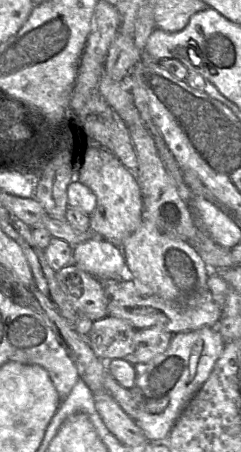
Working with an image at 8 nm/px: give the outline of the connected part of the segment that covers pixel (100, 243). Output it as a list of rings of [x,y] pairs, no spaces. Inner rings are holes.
[[[101,237],[74,246],[72,262],[100,280],[132,277],[122,249]]]

